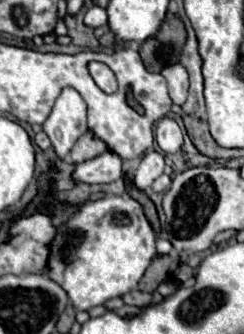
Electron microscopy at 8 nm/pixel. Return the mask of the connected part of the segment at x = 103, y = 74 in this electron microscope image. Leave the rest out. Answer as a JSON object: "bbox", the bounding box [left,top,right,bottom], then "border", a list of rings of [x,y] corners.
{"bbox":[89,62,117,94],"border":[[[91,62],[89,64],[89,72],[93,76],[93,80],[97,82],[97,86],[105,92],[105,94],[113,94],[117,90],[117,80],[115,74],[111,72],[109,66],[101,64],[101,62]]]}

